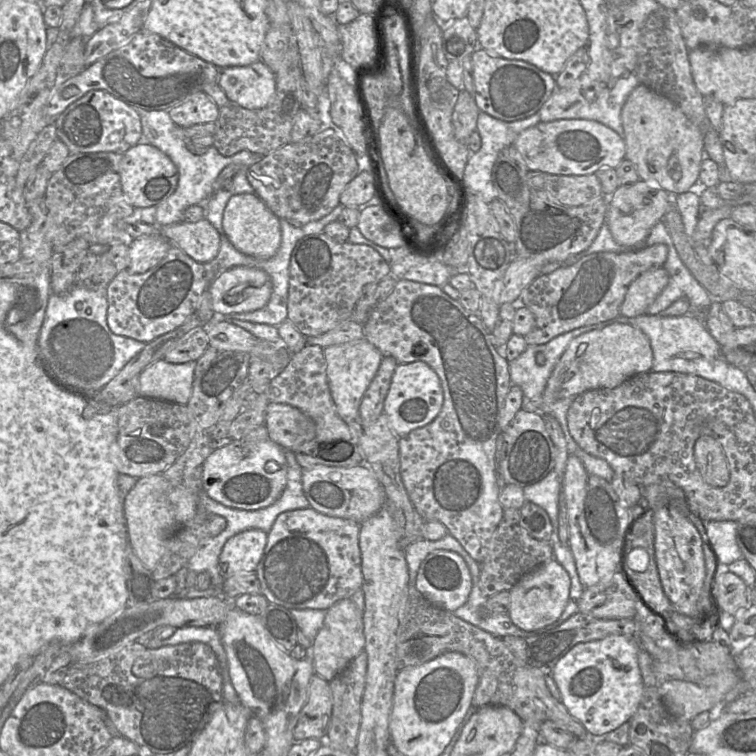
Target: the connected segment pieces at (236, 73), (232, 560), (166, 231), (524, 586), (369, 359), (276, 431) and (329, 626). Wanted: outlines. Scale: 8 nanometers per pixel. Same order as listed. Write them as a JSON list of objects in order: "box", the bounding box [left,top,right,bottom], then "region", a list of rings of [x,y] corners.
[{"box":[217,60,276,109],"region":[[[261,60],[246,66],[222,68],[217,84],[230,101],[247,109],[267,106],[276,92],[274,72]]]},{"box":[219,529,268,579],"region":[[[250,529],[229,538],[219,557],[225,579],[232,575],[256,572],[264,554],[268,534]]]},{"box":[159,219,220,263],"region":[[[206,219],[159,226],[160,235],[199,263],[213,260],[220,248],[220,234]]]},{"box":[508,560,570,631],"region":[[[551,560],[525,574],[509,591],[508,615],[524,631],[538,630],[554,623],[570,600],[570,577],[556,560]]]},{"box":[323,339,383,431],"region":[[[366,339],[327,346],[323,349],[327,364],[328,385],[337,413],[353,431],[354,422],[362,418],[360,415],[362,397],[375,377],[383,355]]]},{"box":[264,402,316,452],"region":[[[269,402],[264,425],[269,438],[283,450],[295,452],[316,435],[314,420],[289,404]]]},{"box":[313,598,365,681],"region":[[[349,598],[337,601],[326,610],[324,623],[313,641],[313,667],[315,674],[326,681],[332,680],[362,651],[365,637],[362,613]]]}]

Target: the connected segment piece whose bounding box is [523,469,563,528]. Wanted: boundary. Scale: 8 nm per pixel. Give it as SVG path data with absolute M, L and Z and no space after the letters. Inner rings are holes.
M553 469L541 481L523 488L527 502L532 502L547 512L552 528L556 528L559 525L558 514L562 479L563 476L560 476Z

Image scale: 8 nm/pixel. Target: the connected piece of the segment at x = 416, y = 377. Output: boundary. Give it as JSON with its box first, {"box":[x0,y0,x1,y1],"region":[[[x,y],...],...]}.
{"box":[384,362,443,437],"region":[[[424,362],[397,364],[384,401],[384,413],[397,437],[405,437],[411,431],[431,423],[441,411],[443,390],[434,370]]]}

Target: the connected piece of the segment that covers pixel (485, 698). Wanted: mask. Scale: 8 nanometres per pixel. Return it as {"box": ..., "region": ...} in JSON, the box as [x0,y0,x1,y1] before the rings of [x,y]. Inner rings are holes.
{"box":[396,586,591,739],"region":[[[409,586],[404,624],[398,628],[396,666],[398,670],[428,662],[446,652],[459,652],[470,657],[476,664],[478,685],[472,699],[475,708],[486,705],[505,706],[514,711],[524,722],[553,721],[571,732],[577,739],[591,739],[583,725],[570,715],[562,702],[550,693],[545,675],[535,669],[520,665],[502,638],[474,626],[452,612],[428,601],[416,586]]]}

